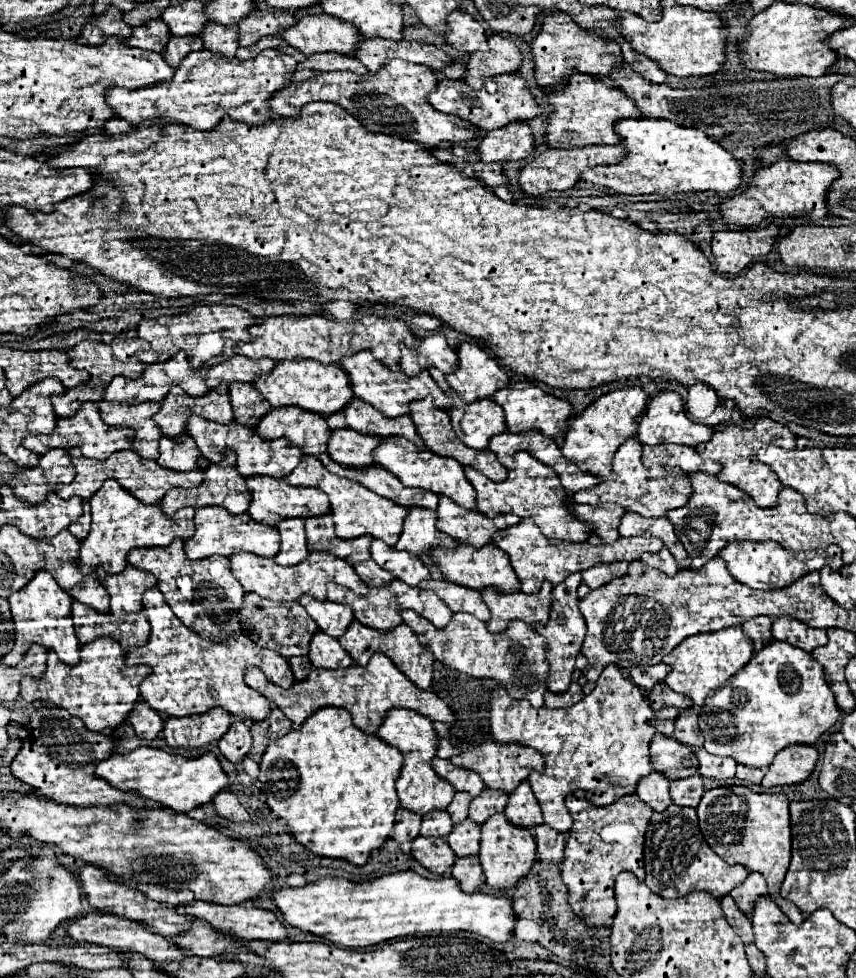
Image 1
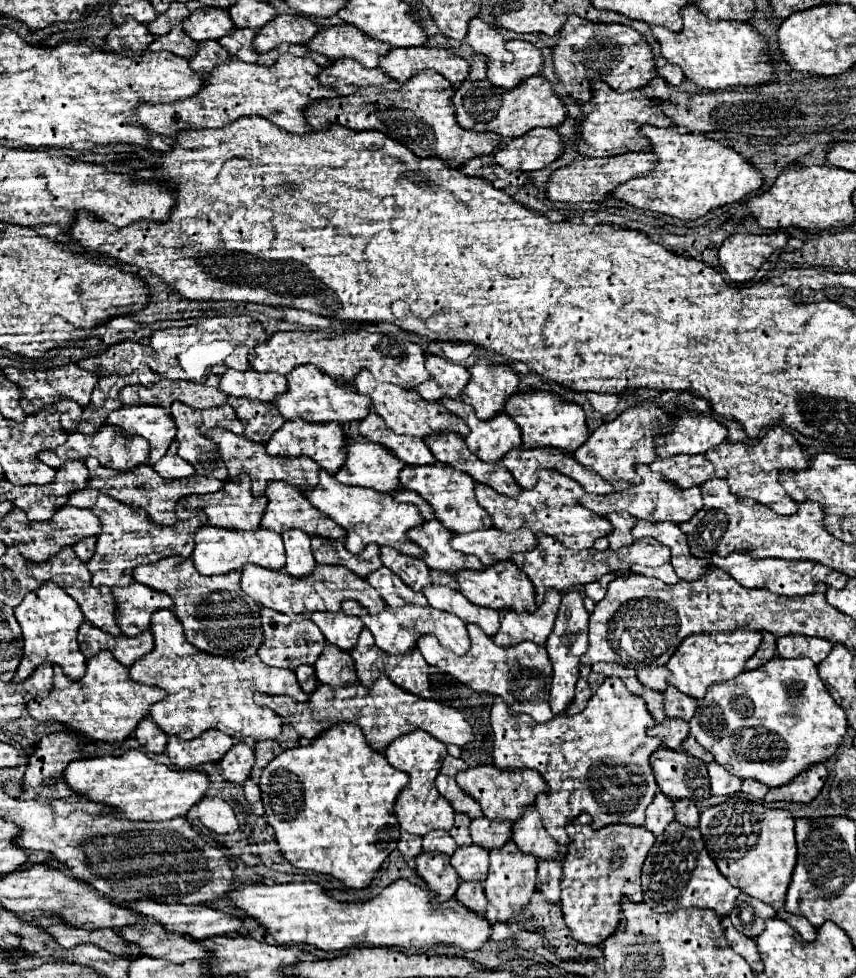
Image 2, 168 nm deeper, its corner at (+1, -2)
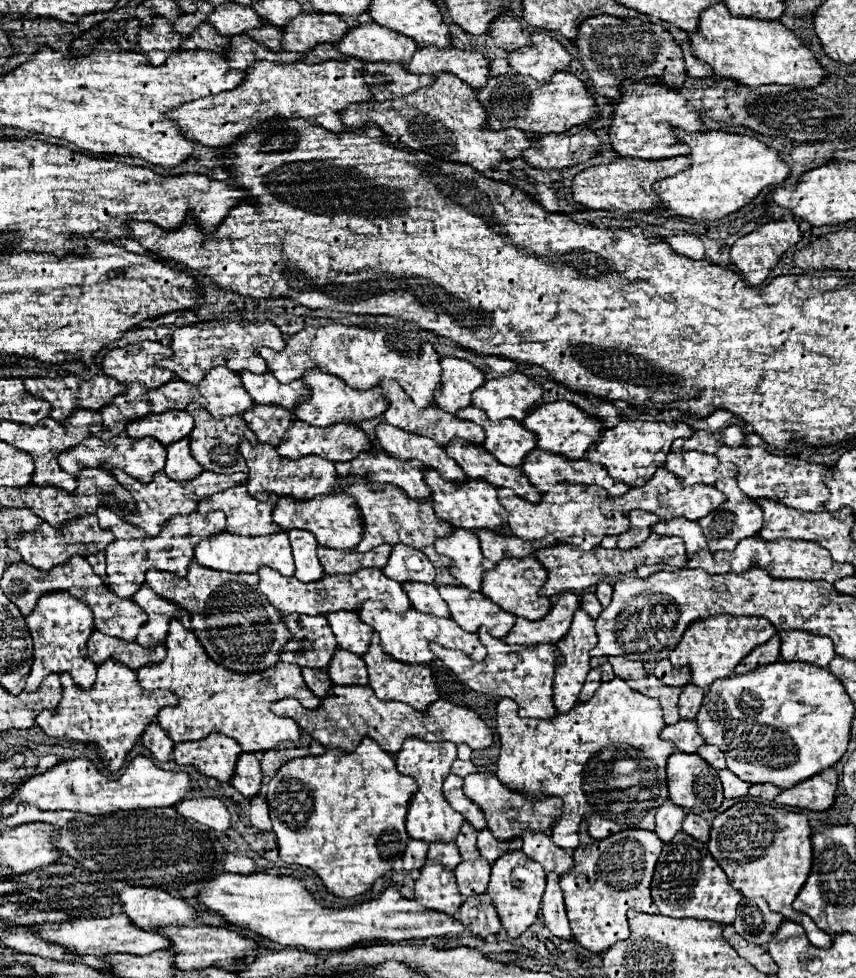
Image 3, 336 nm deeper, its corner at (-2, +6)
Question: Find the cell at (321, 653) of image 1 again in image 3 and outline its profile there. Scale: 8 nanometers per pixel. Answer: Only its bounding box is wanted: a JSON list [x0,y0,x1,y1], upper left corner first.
[328,649,368,685]

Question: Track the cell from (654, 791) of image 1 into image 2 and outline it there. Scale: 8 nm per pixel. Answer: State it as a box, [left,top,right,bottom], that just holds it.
[645,793,675,835]

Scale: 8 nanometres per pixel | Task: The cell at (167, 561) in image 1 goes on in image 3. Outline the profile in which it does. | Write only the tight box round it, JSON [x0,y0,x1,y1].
[146,561,288,669]

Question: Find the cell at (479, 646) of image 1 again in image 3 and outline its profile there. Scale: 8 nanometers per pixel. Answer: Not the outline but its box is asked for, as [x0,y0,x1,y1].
[430,629,558,719]

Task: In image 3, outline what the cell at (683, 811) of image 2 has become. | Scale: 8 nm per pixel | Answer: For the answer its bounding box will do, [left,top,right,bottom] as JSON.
[682,813,710,843]

